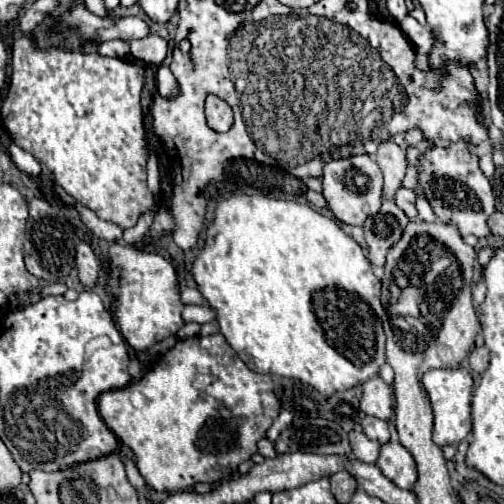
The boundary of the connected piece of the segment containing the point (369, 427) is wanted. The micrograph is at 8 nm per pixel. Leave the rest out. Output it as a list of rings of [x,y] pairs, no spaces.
[[[365,416],[363,422],[363,432],[371,438],[371,440],[377,440],[377,442],[387,442],[389,440],[389,428],[387,428],[387,422],[385,420],[379,420],[379,418],[373,418],[373,416]]]

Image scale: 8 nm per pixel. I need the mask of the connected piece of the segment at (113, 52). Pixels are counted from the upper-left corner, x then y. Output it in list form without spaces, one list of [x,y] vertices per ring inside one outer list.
[[[119,38],[107,40],[99,46],[99,54],[101,56],[119,56],[119,58],[123,58],[123,56],[129,54],[129,42],[123,42]]]

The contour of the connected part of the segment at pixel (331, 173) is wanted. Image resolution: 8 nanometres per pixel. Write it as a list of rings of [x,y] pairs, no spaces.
[[[367,154],[329,162],[323,168],[323,196],[335,218],[351,226],[363,226],[367,216],[377,214],[381,208],[381,186],[383,186],[383,178],[379,176],[381,172],[375,160],[371,160]]]

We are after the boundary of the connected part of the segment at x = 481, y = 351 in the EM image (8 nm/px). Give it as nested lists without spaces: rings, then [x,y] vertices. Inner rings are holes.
[[[479,346],[479,348],[473,348],[471,354],[469,354],[469,368],[473,372],[483,372],[487,368],[487,362],[489,362],[489,352],[485,346]]]

